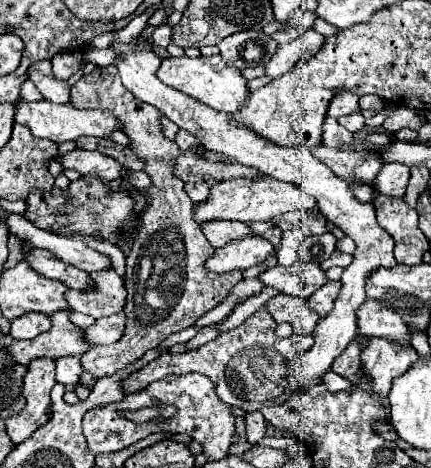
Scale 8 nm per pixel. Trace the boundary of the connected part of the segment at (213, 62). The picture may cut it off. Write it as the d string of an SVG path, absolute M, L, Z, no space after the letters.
M182 56L182 58L164 58L162 60L162 66L158 70L158 78L168 84L170 88L176 88L192 98L196 98L198 102L214 108L214 110L222 110L222 112L228 112L228 114L234 114L238 112L248 96L250 96L250 90L248 90L248 80L242 76L242 70L240 68L234 68L234 66L224 66L220 68L220 56L198 56L198 58L188 58L188 56Z

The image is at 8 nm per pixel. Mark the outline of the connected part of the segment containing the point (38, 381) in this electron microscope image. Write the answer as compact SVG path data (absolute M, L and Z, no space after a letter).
M36 358L28 364L28 374L24 378L24 398L28 404L18 416L6 420L8 436L14 444L30 438L30 434L48 420L46 412L50 406L50 390L54 384L56 378L52 358Z

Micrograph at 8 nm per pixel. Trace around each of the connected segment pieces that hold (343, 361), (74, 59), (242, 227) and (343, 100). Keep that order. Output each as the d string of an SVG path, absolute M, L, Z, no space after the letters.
M352 340L350 346L334 360L332 370L338 372L338 374L342 374L344 378L352 380L354 384L360 380L360 346L356 346L354 340Z
M62 52L52 58L52 72L60 80L68 80L80 70L82 54L80 52Z
M208 222L206 226L202 226L206 240L214 246L220 248L228 242L234 240L242 240L246 236L254 236L252 228L246 222Z
M340 92L336 98L332 98L330 106L328 106L328 116L330 118L340 118L340 116L348 116L358 112L358 96L350 94L350 92Z

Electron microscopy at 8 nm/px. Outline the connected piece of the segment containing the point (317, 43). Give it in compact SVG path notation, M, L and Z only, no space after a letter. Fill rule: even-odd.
M310 28L300 38L278 46L276 54L266 64L266 74L272 76L272 78L278 78L278 76L286 74L294 64L318 54L320 48L324 46L324 42L326 42L326 38L320 32L316 32L314 28Z

